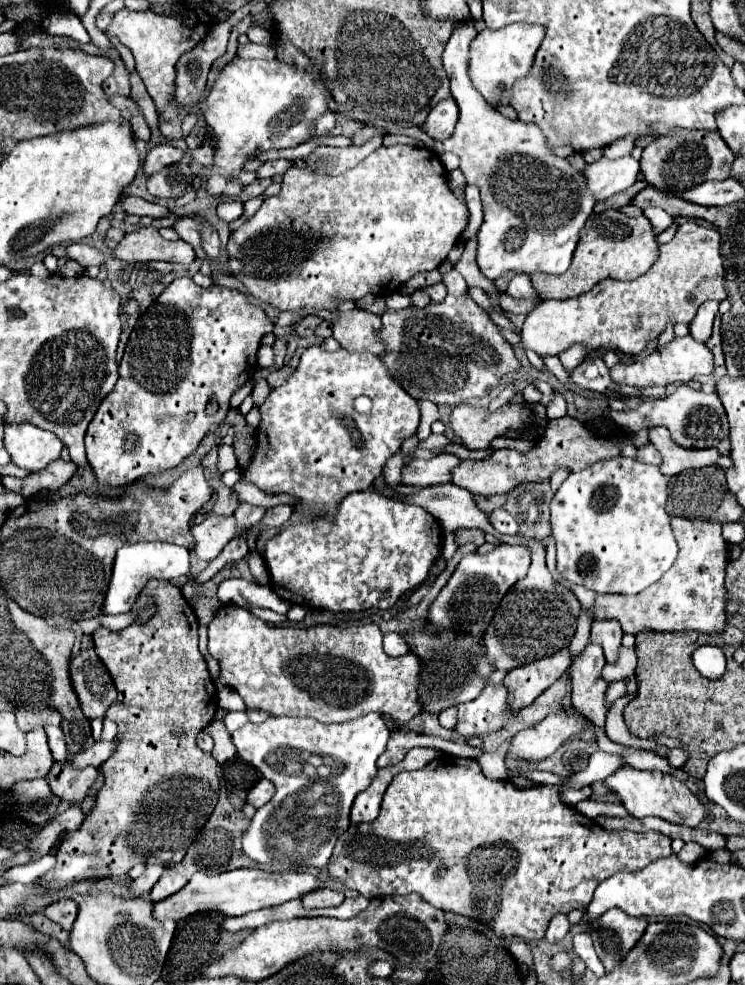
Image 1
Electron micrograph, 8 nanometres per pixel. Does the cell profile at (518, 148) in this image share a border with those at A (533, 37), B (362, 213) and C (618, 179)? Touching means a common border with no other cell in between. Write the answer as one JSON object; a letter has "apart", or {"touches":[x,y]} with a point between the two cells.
{"A":{"touches":[470,77]},"B":{"touches":[433,151]},"C":{"touches":[588,186]}}

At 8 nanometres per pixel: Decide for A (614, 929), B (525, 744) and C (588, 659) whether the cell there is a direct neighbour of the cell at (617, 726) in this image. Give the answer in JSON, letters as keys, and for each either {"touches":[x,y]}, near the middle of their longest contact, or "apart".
{"A":"apart","B":"apart","C":{"touches":[605,720]}}

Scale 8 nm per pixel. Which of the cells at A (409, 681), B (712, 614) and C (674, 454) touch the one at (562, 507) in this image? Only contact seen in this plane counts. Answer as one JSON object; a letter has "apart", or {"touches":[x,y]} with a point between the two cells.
{"A":"apart","B":{"touches":[660,577]},"C":{"touches":[662,473]}}

